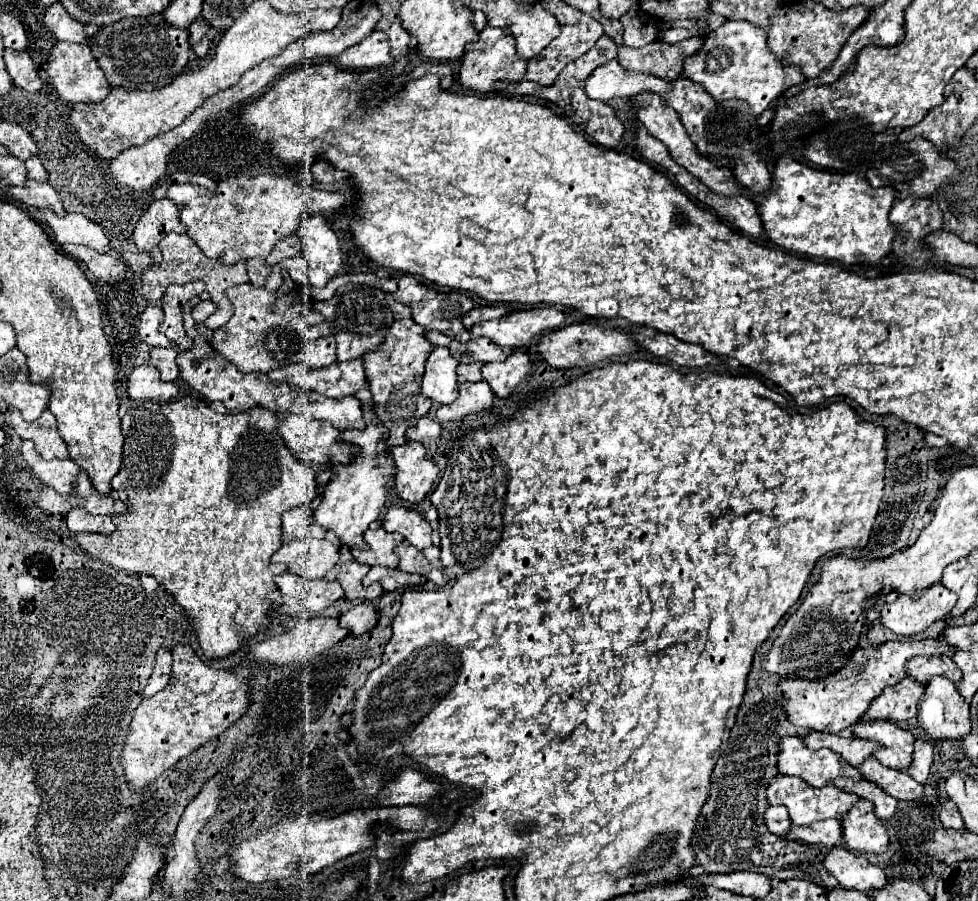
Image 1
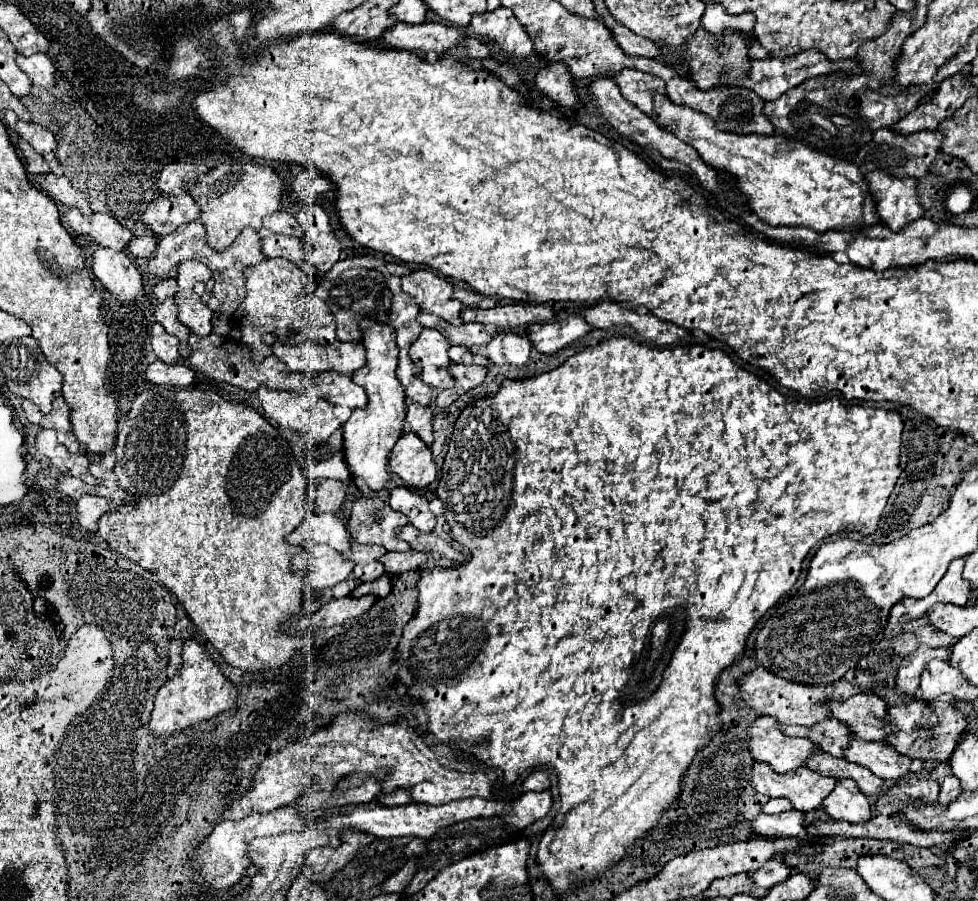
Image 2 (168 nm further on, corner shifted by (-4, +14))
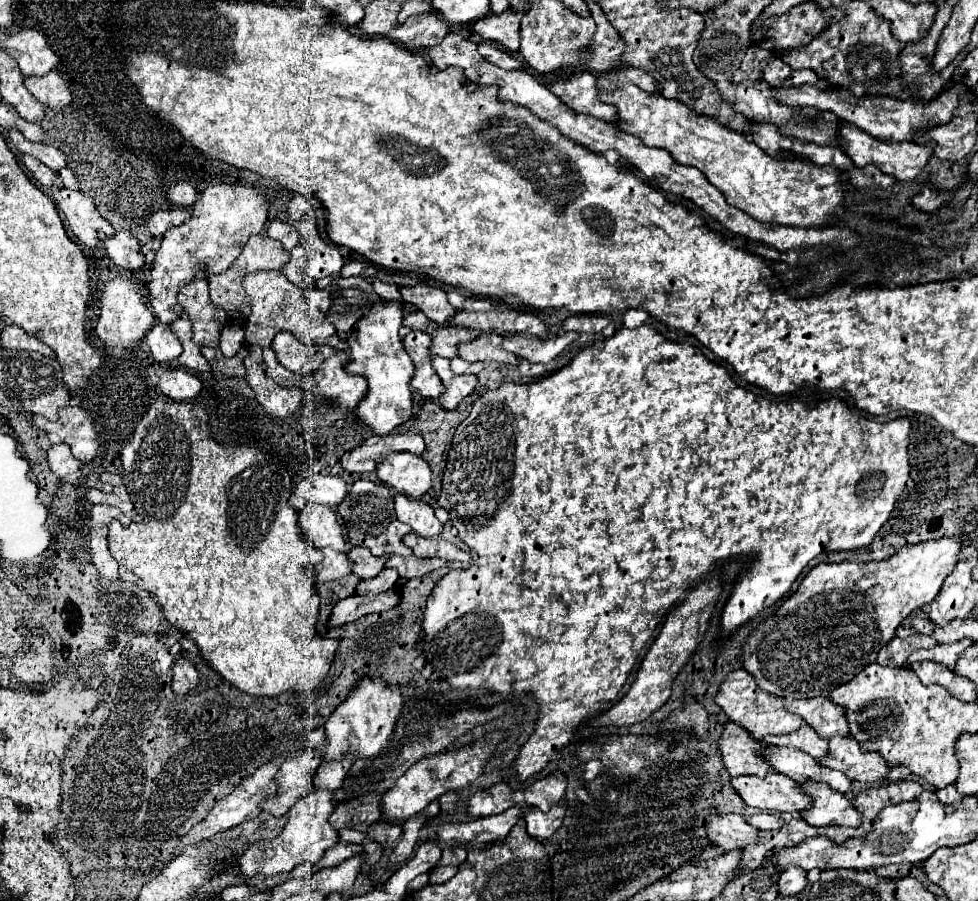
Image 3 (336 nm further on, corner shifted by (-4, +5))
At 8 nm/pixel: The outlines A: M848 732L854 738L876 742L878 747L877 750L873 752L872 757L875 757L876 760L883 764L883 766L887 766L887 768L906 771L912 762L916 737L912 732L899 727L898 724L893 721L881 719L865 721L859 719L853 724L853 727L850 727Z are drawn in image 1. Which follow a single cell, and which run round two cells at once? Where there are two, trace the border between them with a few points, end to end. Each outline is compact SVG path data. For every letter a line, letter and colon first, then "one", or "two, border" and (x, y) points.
A: one

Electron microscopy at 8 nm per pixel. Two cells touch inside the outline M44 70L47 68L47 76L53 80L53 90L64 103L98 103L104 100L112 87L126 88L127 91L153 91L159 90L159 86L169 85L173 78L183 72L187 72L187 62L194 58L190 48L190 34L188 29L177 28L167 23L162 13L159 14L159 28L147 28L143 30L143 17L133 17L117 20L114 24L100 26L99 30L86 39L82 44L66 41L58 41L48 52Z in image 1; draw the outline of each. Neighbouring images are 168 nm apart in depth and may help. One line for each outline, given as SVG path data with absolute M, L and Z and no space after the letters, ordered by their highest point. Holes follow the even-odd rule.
M159 14L159 28L143 30L143 17L117 20L114 24L100 26L90 37L93 57L104 72L110 87L126 88L127 91L153 91L169 85L173 78L187 72L187 62L194 58L190 48L188 29L167 23Z
M86 39L82 44L58 41L58 44L48 52L44 70L47 68L47 76L55 84L52 88L64 103L73 103L73 105L98 103L104 100L110 92L108 80L93 57L91 48L90 39Z

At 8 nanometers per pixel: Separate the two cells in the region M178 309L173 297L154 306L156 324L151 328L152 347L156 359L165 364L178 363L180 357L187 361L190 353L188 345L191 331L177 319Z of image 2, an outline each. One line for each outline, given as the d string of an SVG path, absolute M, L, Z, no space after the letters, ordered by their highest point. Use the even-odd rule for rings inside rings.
M173 297L166 298L164 302L156 303L154 306L154 318L156 323L163 326L167 333L174 334L179 339L180 343L180 357L183 361L187 361L190 353L190 346L188 345L189 335L191 331L187 326L181 324L177 319L178 309Z
M156 323L151 328L152 347L156 359L165 364L175 364L180 360L180 343L174 334L167 333L163 326Z

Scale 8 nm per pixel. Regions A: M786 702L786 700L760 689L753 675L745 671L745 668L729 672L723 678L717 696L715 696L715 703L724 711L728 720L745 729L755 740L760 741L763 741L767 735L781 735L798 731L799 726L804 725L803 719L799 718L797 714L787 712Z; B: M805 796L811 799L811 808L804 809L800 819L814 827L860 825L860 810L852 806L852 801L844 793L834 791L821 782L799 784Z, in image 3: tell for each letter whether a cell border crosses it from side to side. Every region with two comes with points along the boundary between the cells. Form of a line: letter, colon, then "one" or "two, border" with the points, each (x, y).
A: one
B: one

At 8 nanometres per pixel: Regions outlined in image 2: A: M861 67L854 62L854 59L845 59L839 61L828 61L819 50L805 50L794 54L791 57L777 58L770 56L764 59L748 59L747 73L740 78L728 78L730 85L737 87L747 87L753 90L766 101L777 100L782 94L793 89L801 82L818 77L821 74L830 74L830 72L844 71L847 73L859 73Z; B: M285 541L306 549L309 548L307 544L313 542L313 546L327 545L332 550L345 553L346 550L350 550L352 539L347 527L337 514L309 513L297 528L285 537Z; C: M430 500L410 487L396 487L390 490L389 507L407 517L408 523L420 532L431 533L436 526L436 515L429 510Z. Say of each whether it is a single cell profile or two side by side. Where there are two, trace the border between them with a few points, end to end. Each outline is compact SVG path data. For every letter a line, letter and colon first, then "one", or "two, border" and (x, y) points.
A: one
B: one
C: one

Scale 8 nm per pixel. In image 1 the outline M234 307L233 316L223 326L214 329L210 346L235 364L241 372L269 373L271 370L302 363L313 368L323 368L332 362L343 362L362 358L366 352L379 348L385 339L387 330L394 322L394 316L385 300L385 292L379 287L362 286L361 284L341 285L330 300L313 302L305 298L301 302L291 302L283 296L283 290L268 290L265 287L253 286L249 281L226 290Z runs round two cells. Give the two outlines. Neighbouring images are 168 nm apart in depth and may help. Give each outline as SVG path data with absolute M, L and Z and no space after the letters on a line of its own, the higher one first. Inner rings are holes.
M249 281L230 287L226 293L234 313L223 326L214 329L210 346L241 372L269 373L295 363L323 368L337 361L335 335L323 314L315 311L312 300L291 302L283 296L283 290L256 287Z
M361 284L341 285L330 300L314 303L316 312L323 314L336 338L336 356L338 362L362 358L366 352L379 348L385 339L387 330L394 322L394 316L385 300L385 292L379 287Z

